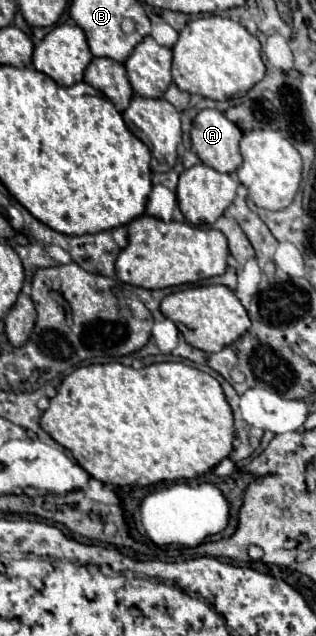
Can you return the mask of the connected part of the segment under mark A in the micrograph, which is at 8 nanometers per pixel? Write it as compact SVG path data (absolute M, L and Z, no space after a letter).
M204 109L192 123L192 147L208 167L234 175L242 165L240 143L242 131L216 109Z

